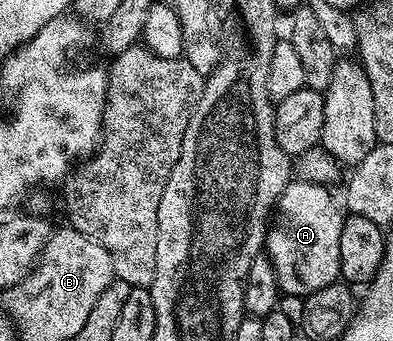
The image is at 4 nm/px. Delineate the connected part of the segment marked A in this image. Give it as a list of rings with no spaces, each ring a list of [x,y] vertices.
[[[298,179],[296,182],[291,182],[283,190],[283,194],[277,200],[275,205],[275,211],[271,216],[271,223],[267,228],[267,235],[265,237],[265,247],[264,251],[269,257],[269,261],[273,264],[273,272],[277,276],[277,286],[278,289],[284,295],[287,296],[310,296],[315,290],[323,290],[323,286],[331,286],[332,284],[338,283],[339,277],[341,275],[341,267],[339,266],[339,230],[341,229],[341,221],[343,219],[342,209],[339,207],[337,209],[337,204],[333,201],[333,196],[328,187],[324,184],[312,184],[303,179]]]

